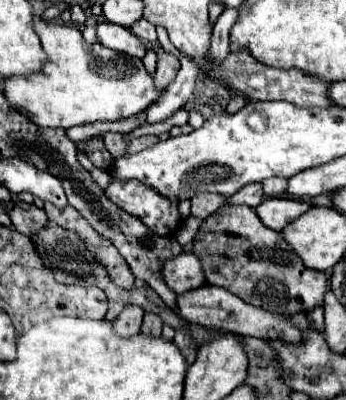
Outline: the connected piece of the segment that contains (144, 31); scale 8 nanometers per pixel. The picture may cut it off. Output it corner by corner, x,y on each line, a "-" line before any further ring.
141,18
141,20
137,20
131,28
129,28
135,36
139,36
141,40
145,40
145,42
155,42
157,40
157,32
155,32
155,26
151,24
151,22
147,22
145,18

